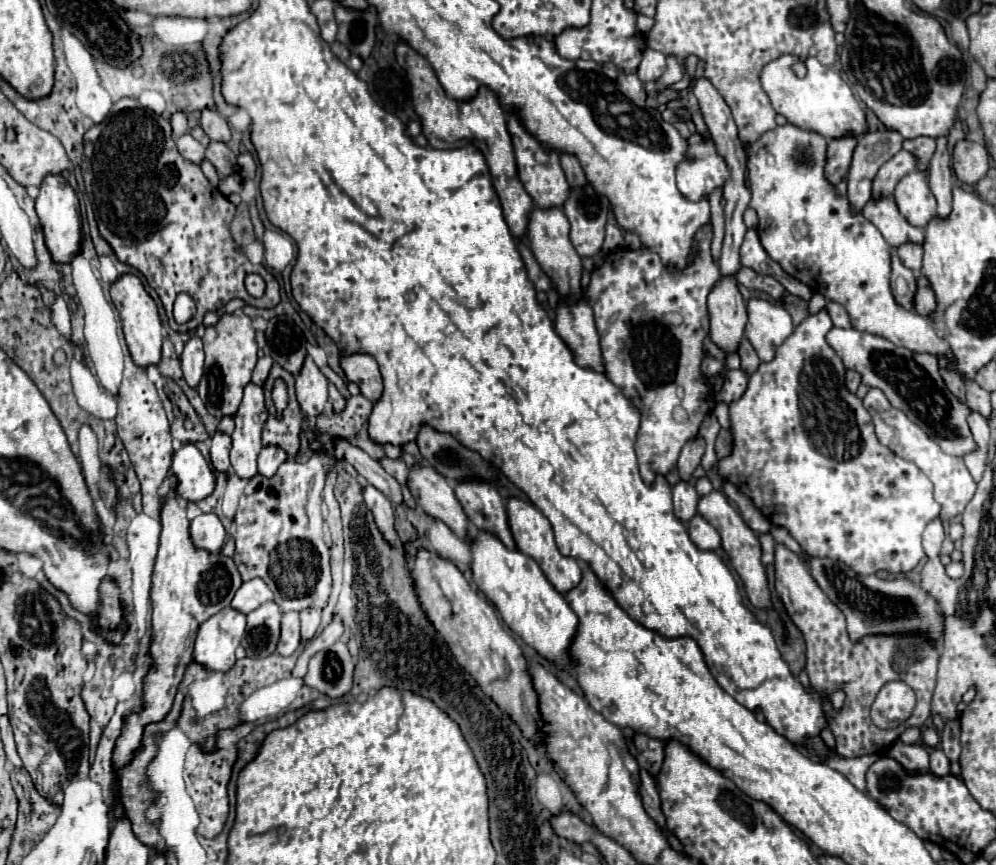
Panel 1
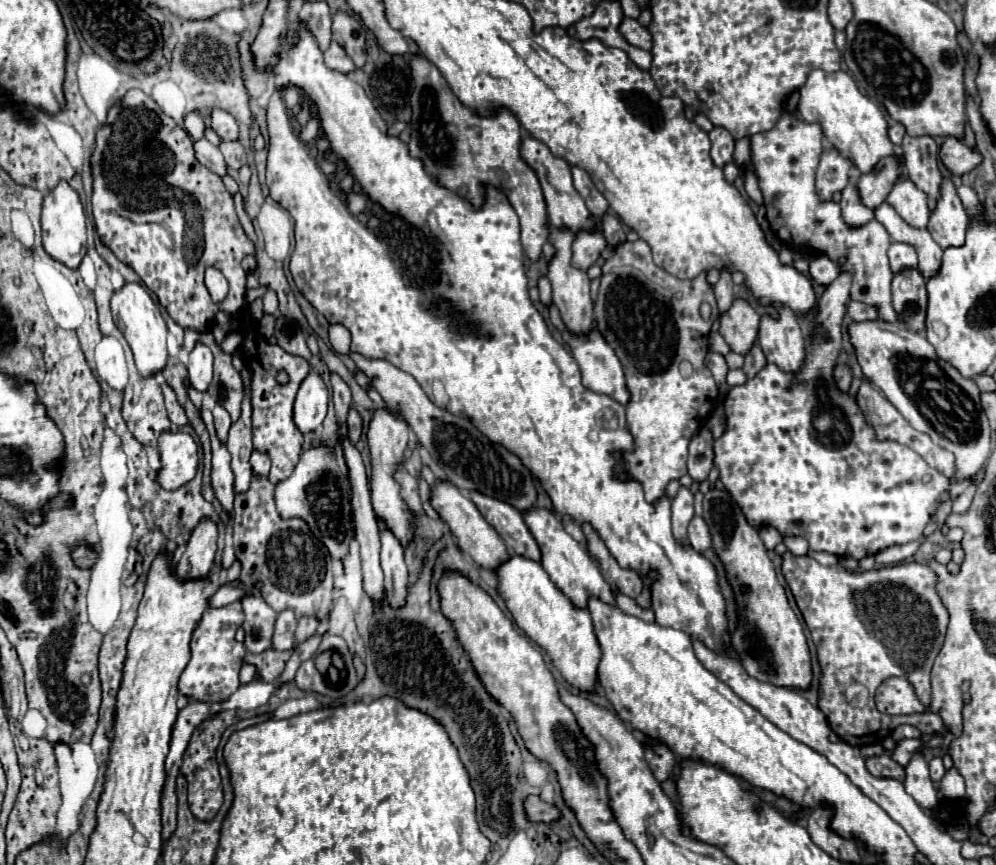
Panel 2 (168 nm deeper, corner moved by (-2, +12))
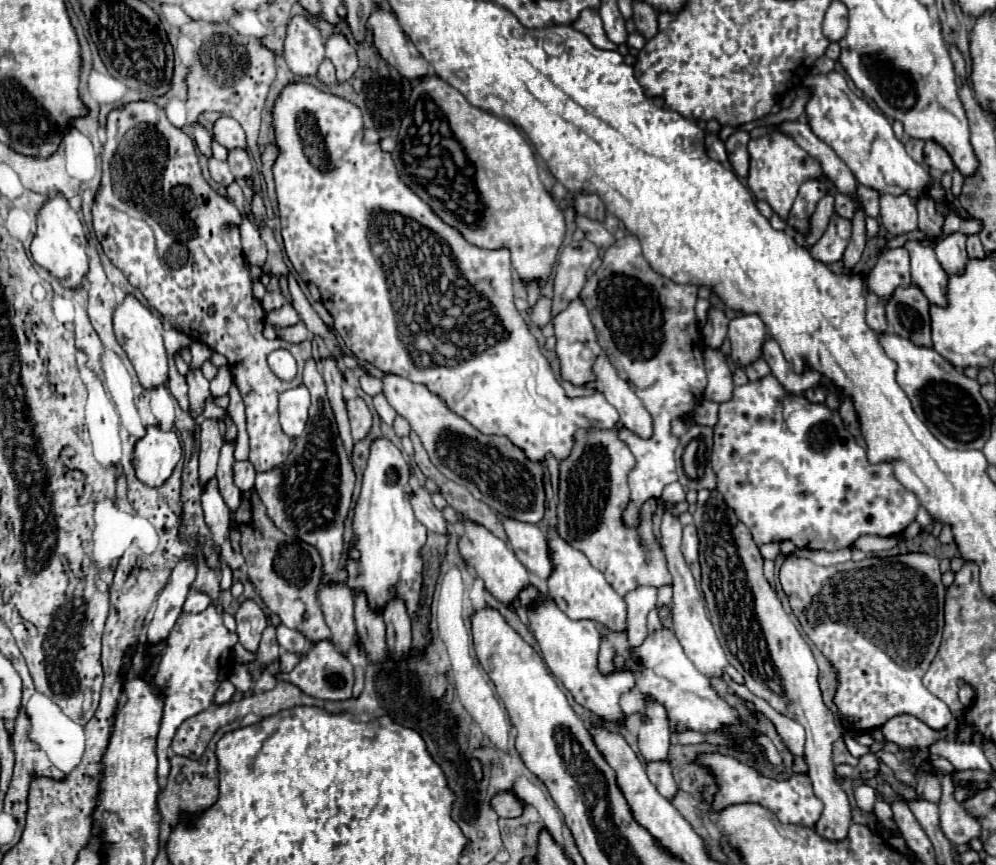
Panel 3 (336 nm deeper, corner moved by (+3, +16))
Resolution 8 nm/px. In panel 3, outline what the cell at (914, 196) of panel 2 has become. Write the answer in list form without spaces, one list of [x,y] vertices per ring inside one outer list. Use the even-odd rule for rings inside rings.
[[[907,194],[881,196],[881,220],[891,234],[907,234],[917,228],[915,200]]]

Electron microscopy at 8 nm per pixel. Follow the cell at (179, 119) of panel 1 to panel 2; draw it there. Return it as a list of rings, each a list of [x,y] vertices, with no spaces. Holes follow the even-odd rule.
[[[192,112],[184,118],[184,126],[188,130],[188,134],[192,136],[192,140],[200,140],[204,138],[204,130],[206,130],[206,124],[202,120],[202,116],[198,112]]]

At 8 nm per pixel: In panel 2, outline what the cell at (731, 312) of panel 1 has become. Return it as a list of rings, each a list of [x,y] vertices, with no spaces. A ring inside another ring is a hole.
[[[734,300],[732,308],[720,318],[720,334],[738,354],[748,354],[758,340],[760,314],[746,302]]]

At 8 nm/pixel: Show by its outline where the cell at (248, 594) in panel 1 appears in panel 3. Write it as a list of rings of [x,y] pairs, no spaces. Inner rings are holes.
[[[189,592],[183,610],[185,612],[203,612],[211,602],[213,600],[207,594],[203,594],[203,592]]]

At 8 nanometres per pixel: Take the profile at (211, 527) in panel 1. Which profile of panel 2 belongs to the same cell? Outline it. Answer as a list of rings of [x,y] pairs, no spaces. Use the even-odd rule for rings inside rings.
[[[202,520],[192,532],[186,552],[178,564],[178,580],[200,580],[208,576],[216,554],[216,524]]]

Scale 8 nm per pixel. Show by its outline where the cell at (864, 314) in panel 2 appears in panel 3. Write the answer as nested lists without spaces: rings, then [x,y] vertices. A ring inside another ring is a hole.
[[[873,292],[867,294],[867,316],[865,318],[867,318],[869,328],[875,334],[887,330],[887,322],[885,322],[885,302],[877,294],[873,294]]]

